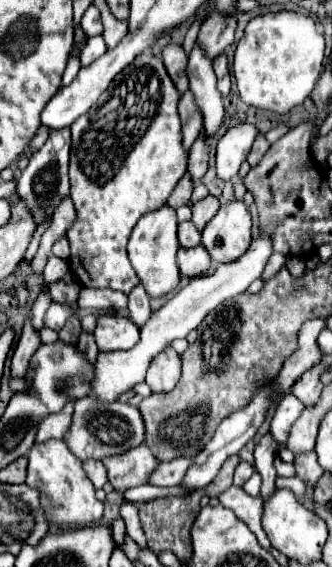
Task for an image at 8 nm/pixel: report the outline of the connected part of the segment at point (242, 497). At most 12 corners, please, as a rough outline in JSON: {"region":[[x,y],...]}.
{"region":[[228,487],[220,505],[232,509],[270,551],[262,531],[262,499]]}

